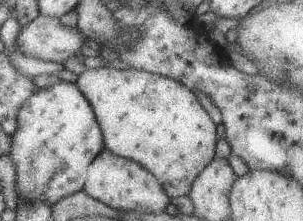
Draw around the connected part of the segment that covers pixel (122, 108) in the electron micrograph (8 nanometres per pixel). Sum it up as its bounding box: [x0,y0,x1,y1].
[75,68,216,197]

